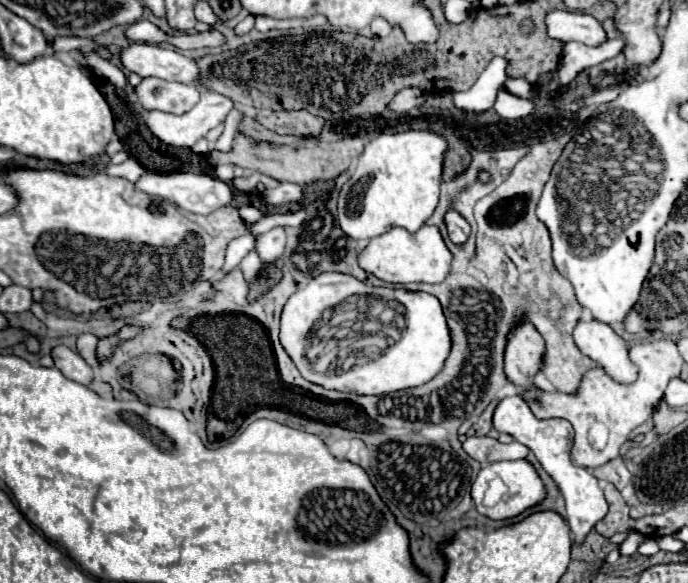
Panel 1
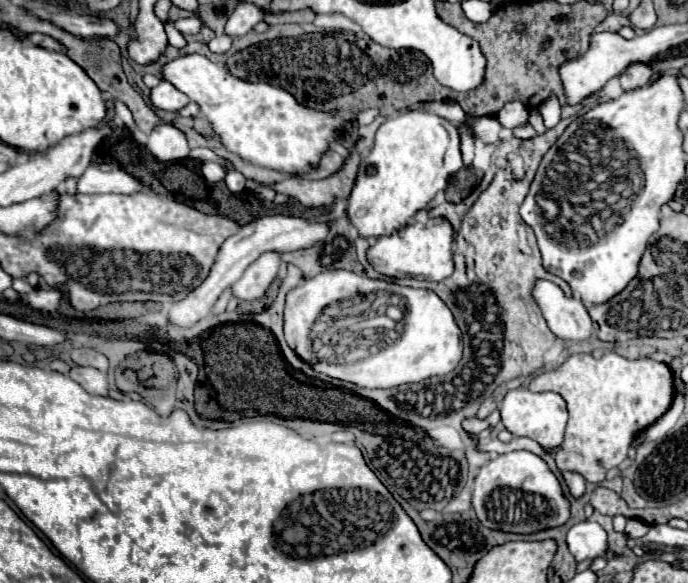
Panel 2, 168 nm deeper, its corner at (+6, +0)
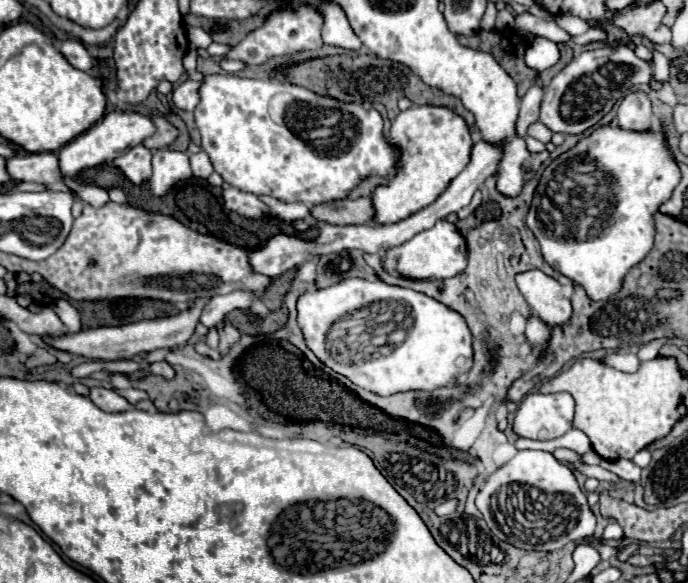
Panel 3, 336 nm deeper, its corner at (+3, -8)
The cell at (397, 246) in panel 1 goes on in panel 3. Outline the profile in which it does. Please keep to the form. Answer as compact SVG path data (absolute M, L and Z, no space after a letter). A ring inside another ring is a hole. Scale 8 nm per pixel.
M438 220L430 230L416 234L412 240L390 248L384 258L384 268L390 274L418 278L418 280L444 280L460 274L468 264L466 240L458 228L448 220Z

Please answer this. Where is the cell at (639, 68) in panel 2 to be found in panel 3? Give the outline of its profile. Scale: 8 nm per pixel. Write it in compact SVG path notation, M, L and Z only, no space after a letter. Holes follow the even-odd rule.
M644 92L628 94L618 106L618 126L624 130L652 130L654 114L650 98Z

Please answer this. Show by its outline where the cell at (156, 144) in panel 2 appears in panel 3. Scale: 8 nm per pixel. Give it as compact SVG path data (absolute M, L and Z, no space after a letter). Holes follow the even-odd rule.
M166 148L156 150L152 166L154 166L154 174L152 174L148 186L150 186L152 196L156 196L156 198L166 196L178 182L192 178L188 156L178 154L174 150L166 150Z

